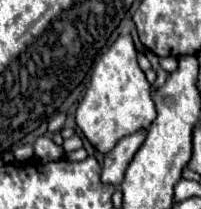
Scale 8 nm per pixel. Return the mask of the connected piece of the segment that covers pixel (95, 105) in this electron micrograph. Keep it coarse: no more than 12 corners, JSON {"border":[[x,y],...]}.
{"border":[[132,37],[92,69],[76,125],[98,153],[146,131],[150,83]]}

